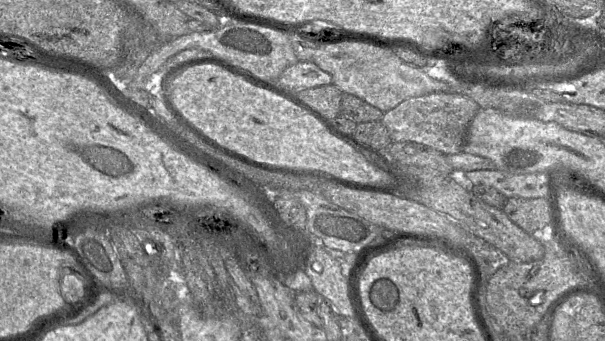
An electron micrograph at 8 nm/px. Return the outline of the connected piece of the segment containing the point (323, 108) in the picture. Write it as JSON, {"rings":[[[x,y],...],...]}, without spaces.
{"rings":[[[333,83],[304,90],[295,90],[295,92],[302,101],[329,120],[333,120],[341,113],[343,92]]]}

